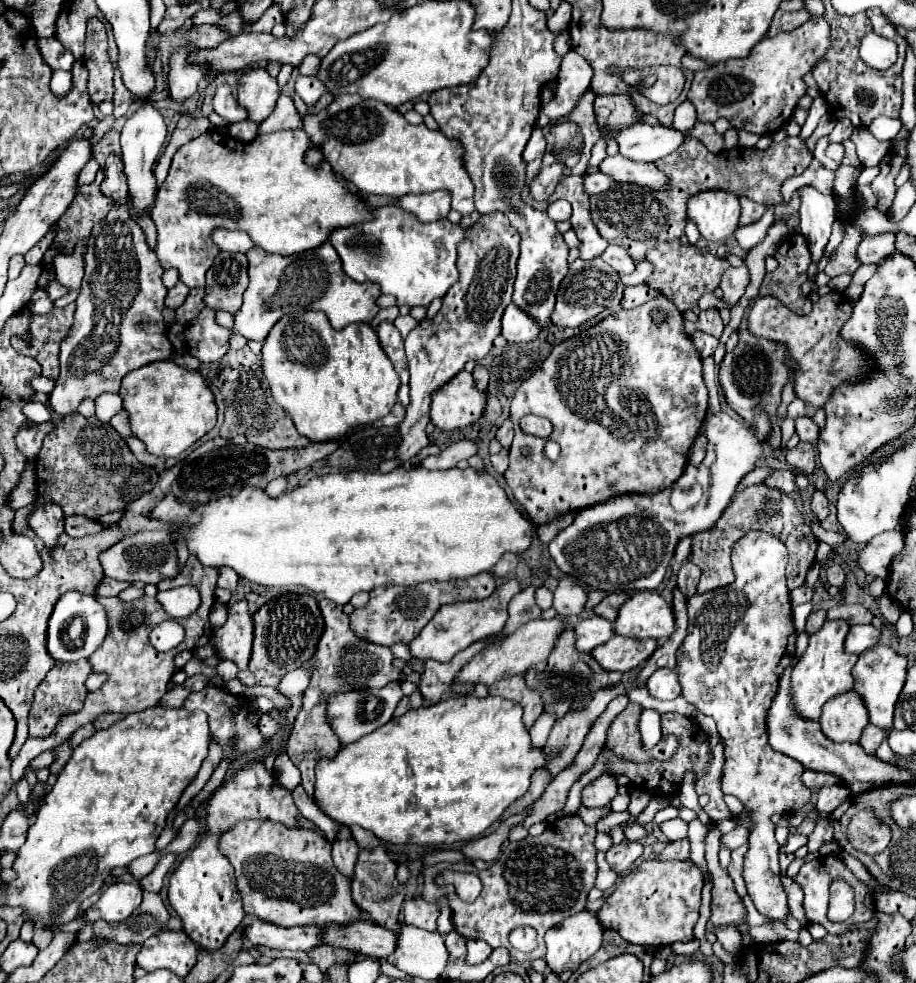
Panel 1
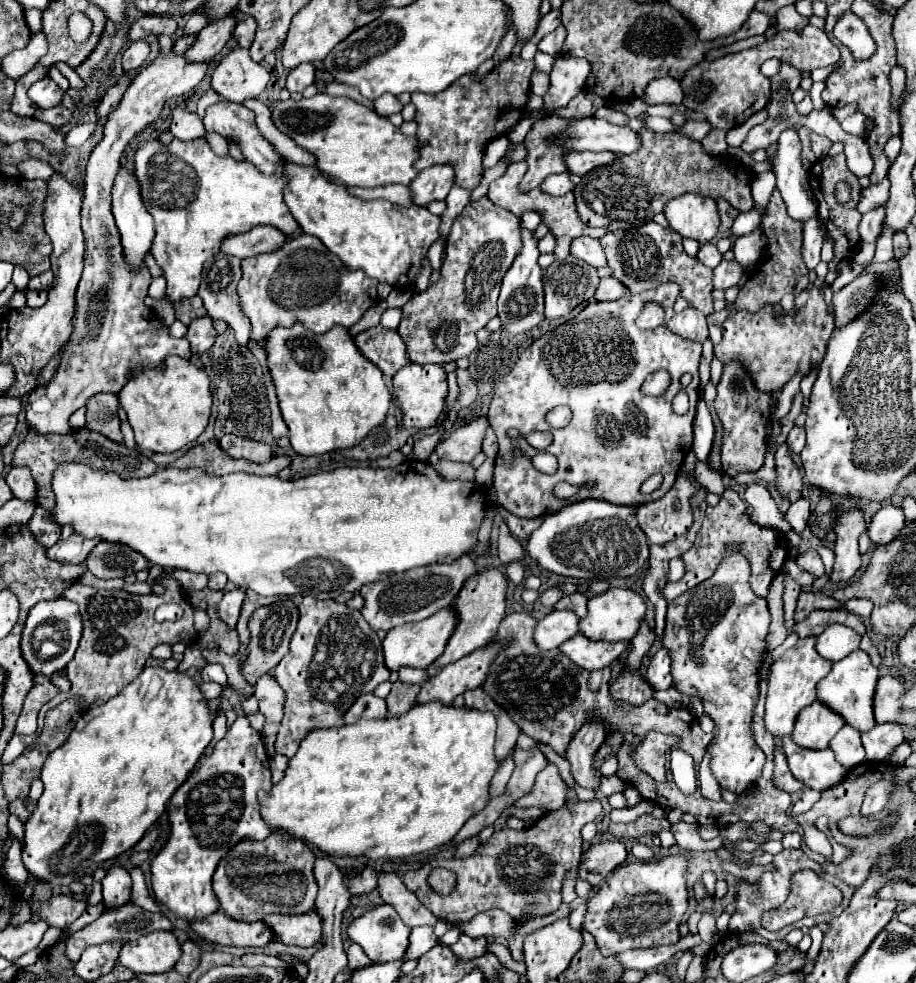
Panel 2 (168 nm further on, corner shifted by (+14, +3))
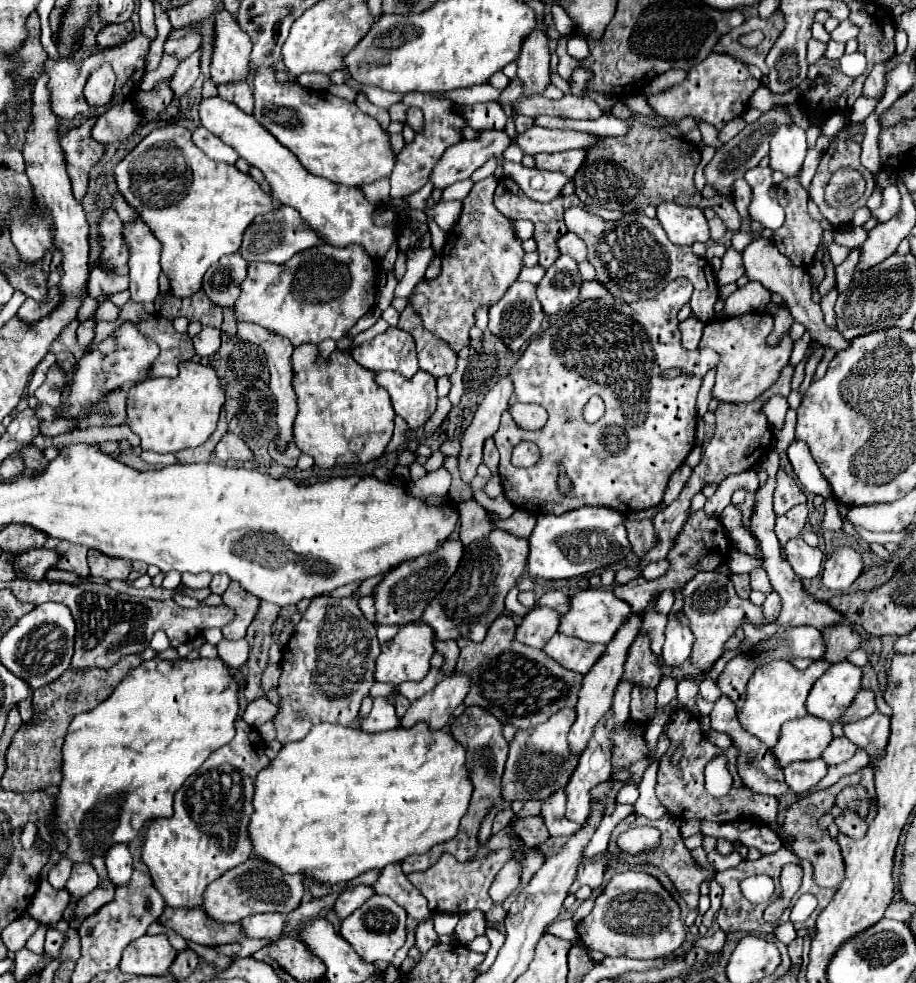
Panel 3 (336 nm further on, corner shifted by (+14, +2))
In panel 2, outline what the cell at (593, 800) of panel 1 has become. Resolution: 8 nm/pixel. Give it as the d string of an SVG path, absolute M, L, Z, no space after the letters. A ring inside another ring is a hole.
M601 718L585 722L571 738L565 756L571 762L571 774L583 788L599 790L599 772L593 772L593 752L605 740L605 726Z

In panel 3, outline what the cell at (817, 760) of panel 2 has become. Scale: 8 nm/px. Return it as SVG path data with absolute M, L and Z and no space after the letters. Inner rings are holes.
M819 757L815 761L793 761L785 767L785 781L789 789L797 795L805 795L809 787L817 785L827 775L827 765Z

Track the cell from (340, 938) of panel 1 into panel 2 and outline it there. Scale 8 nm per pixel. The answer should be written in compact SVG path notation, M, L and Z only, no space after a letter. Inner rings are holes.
M315 912L305 914L267 914L263 922L273 932L275 940L295 946L313 946L323 940L323 924Z

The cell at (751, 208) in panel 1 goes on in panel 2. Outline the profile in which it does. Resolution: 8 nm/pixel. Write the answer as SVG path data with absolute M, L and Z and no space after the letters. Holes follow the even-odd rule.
M717 200L717 210L719 210L719 218L721 218L721 226L719 226L719 232L727 232L731 226L733 226L733 220L735 216L739 214L737 210L733 210L733 206L727 202L727 200Z

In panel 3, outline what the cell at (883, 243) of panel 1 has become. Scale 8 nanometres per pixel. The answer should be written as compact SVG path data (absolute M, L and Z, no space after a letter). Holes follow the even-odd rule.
M893 185L893 187L883 189L883 203L881 203L879 209L871 211L871 215L873 215L879 223L885 223L885 221L889 221L897 211L899 211L899 191L897 191L897 187Z

